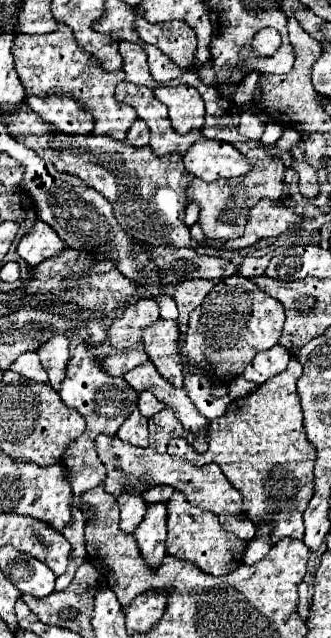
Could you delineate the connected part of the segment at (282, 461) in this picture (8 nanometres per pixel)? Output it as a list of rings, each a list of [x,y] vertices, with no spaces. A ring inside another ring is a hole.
[[[293,355],[287,369],[279,375],[271,377],[269,381],[261,383],[253,393],[241,399],[233,399],[227,407],[227,411],[211,421],[209,427],[209,449],[207,453],[197,453],[191,445],[187,445],[185,439],[173,439],[169,441],[169,455],[183,457],[195,465],[203,463],[217,463],[225,477],[243,493],[245,497],[245,511],[249,519],[255,525],[269,525],[273,529],[271,533],[271,545],[279,543],[283,537],[291,539],[303,539],[303,511],[307,509],[311,497],[313,497],[313,461],[315,461],[315,449],[309,445],[303,429],[303,413],[301,403],[297,397],[297,379],[301,377],[301,363]]]

